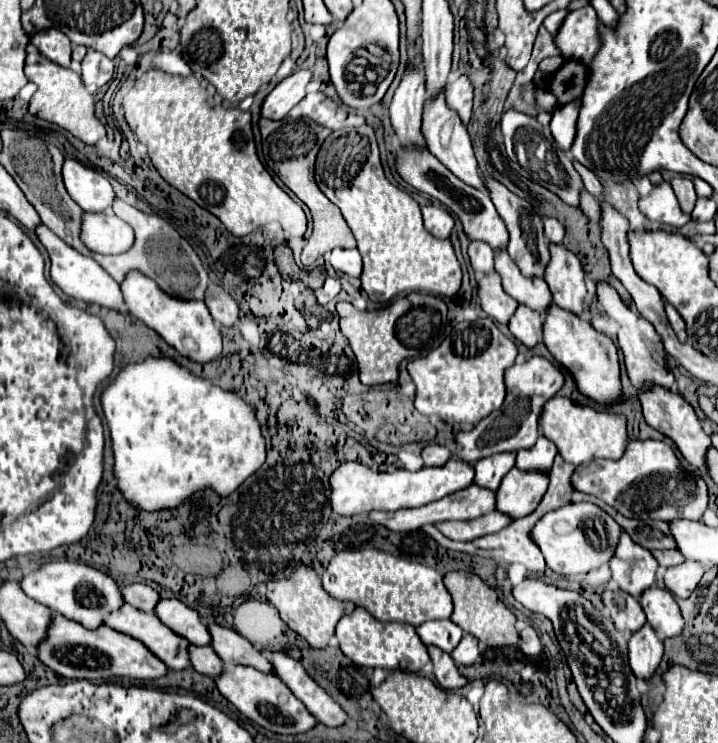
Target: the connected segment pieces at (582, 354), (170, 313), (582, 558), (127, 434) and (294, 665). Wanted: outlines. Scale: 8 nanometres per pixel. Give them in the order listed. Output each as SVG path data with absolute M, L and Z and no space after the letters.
M551 305L545 315L543 343L547 345L547 349L555 357L555 361L571 373L571 377L577 385L577 391L581 395L589 397L597 405L617 405L617 403L625 401L623 389L621 389L619 351L609 337L597 333L589 323L575 317L573 313L563 311L557 305Z
M131 271L125 281L121 283L121 291L125 297L125 305L129 307L131 315L149 325L155 333L159 333L181 357L187 357L195 363L209 363L217 359L223 351L221 345L221 331L215 325L207 305L203 301L179 301L163 293L151 279L145 275Z
M573 503L549 511L531 531L533 541L541 547L547 567L561 575L577 575L597 569L611 561L617 541L621 535L621 527L597 505L591 503Z
M149 357L143 363L125 367L117 381L103 391L101 403L111 429L119 489L127 501L145 511L177 507L193 491L205 487L229 495L265 463L265 441L255 411L235 393L227 393L209 381L203 383L171 359Z
M273 653L271 659L279 679L293 691L293 695L299 697L299 701L303 701L303 705L309 709L309 713L323 725L329 727L341 727L349 721L349 717L345 717L345 711L341 709L341 705L337 705L333 701L333 697L329 697L303 669L303 665L299 661L295 661L293 657L289 657L287 653Z

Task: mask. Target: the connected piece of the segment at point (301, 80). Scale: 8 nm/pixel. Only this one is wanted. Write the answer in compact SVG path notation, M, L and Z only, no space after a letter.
M295 71L283 79L265 99L261 115L267 119L283 119L303 97L311 79L311 71Z

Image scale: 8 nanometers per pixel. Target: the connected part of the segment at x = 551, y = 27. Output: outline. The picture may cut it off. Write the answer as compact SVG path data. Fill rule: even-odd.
M561 9L561 11L555 11L555 13L547 15L547 17L545 17L545 21L543 21L543 27L545 27L551 35L555 35L555 31L557 31L557 27L561 25L561 21L565 19L565 15L567 15L567 11L565 11L565 9Z

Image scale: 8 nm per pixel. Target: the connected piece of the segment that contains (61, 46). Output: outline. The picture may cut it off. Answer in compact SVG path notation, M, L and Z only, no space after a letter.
M43 29L31 37L31 43L53 63L69 67L71 63L71 43L59 29Z

